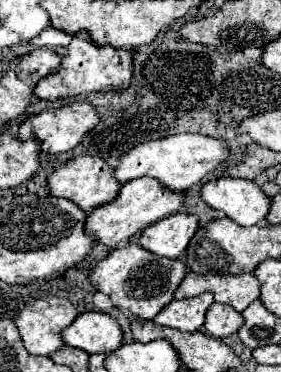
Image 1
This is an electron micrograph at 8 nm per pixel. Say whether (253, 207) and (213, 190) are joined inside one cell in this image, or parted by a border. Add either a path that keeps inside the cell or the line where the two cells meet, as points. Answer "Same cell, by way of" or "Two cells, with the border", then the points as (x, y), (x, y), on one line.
Same cell, by way of (245, 209)

